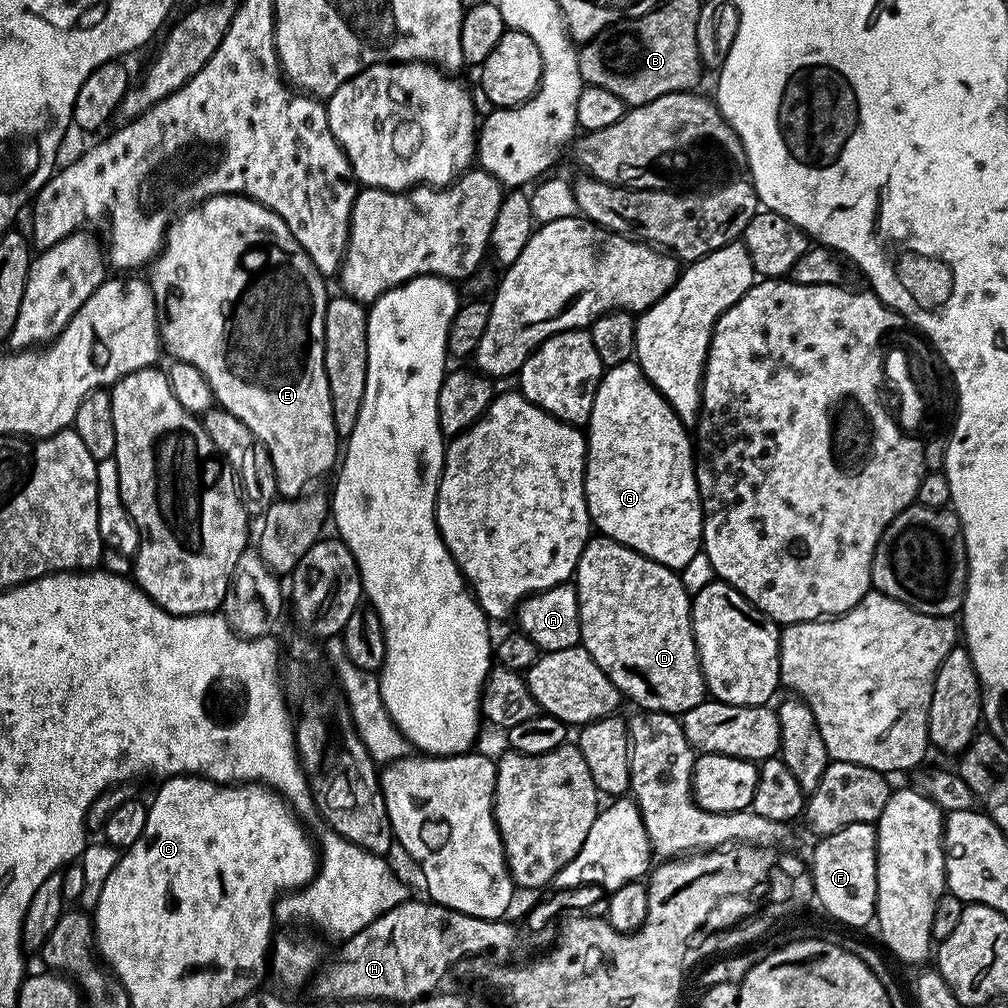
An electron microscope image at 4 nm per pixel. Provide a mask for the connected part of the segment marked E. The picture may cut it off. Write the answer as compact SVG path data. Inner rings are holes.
M229 194L227 196L211 196L197 204L195 208L186 208L168 226L168 233L164 236L164 246L156 259L146 268L146 279L152 296L156 299L159 311L162 313L160 322L160 342L165 353L169 352L172 360L190 362L197 370L202 370L202 378L212 391L212 399L225 412L234 414L254 434L257 444L261 444L270 454L270 462L274 466L276 475L276 491L281 497L295 498L309 487L311 480L331 473L338 464L338 437L334 426L334 414L330 402L330 382L326 378L324 365L324 315L330 299L330 291L325 277L310 262L306 250L290 234L286 222L277 214L257 200L250 200L246 196Z

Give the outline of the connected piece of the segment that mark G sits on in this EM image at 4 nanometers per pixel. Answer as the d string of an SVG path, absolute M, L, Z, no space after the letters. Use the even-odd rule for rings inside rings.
M635 359L622 362L622 366L614 366L605 371L600 380L598 390L594 394L594 406L586 425L586 439L588 441L588 459L584 462L584 497L588 503L588 519L594 525L595 531L602 536L609 536L628 548L633 548L638 554L658 562L662 566L673 570L681 570L686 567L695 555L702 552L704 538L704 506L700 503L700 487L696 481L696 460L694 459L694 440L689 429L674 414L670 402L666 402L656 387L648 381L646 374L636 363Z

